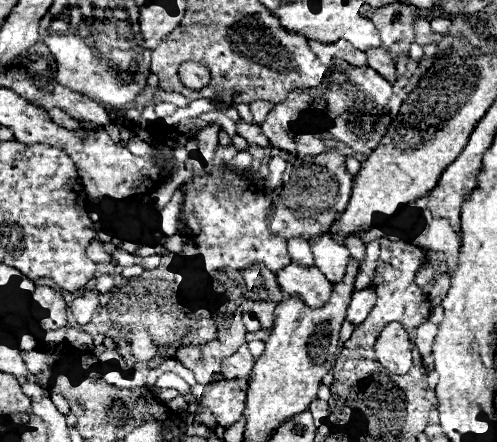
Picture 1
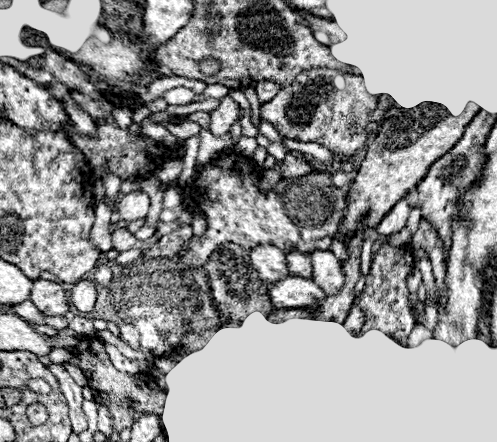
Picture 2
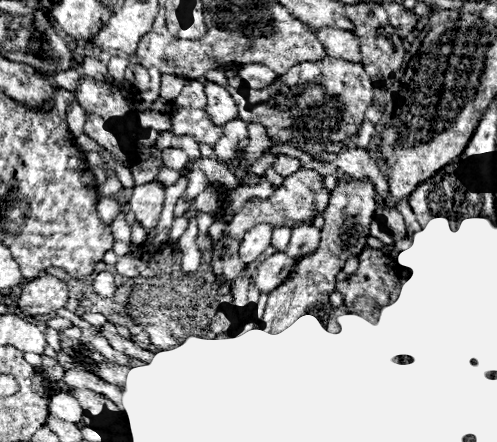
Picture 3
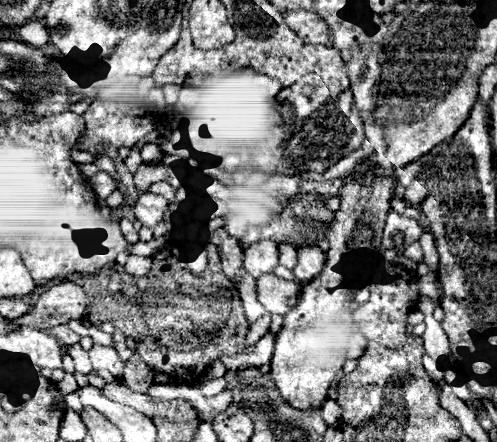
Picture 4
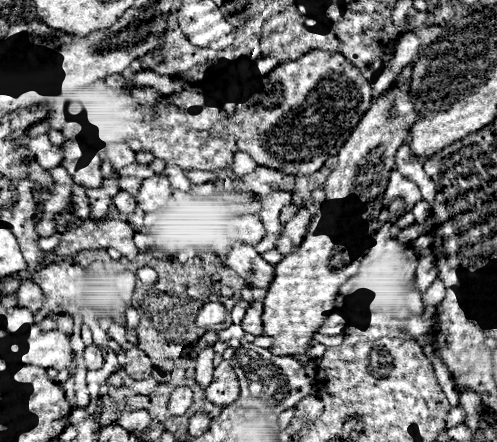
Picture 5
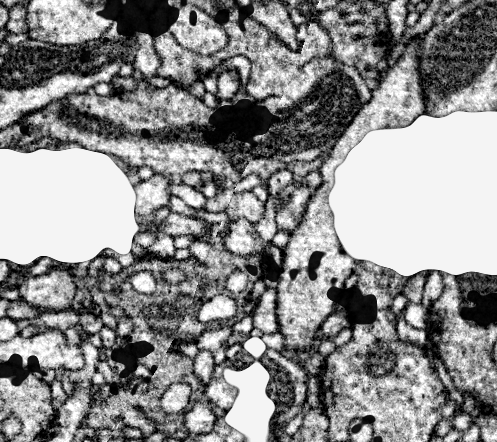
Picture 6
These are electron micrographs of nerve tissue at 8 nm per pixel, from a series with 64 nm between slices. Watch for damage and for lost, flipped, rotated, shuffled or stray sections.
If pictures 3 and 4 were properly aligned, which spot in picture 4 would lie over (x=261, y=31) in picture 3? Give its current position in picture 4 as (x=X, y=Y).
(x=274, y=41)

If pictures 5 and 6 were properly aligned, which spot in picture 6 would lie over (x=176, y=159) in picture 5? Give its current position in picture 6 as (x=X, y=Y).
(x=165, y=164)

